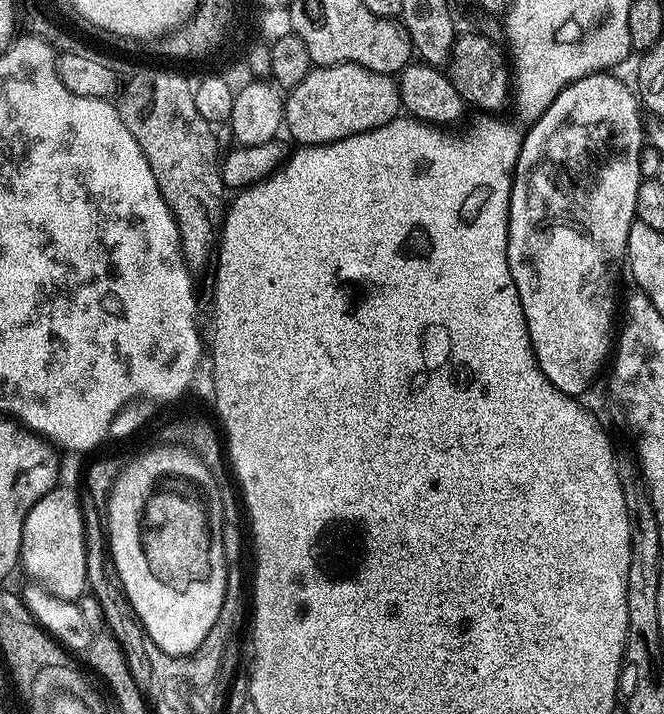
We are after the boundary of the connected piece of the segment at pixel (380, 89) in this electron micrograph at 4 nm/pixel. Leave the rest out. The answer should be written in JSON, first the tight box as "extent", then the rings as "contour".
{"extent":[284,64,401,146],"contour":[[[330,64],[313,67],[284,101],[284,123],[300,146],[329,144],[386,126],[401,115],[399,83],[389,73],[366,70],[357,64]]]}

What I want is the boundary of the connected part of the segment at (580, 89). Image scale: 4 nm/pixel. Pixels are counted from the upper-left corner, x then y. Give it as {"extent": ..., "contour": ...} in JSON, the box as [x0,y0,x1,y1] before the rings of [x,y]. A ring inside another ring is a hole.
{"extent":[508,72,646,398],"contour":[[[595,72],[581,80],[568,84],[554,102],[531,121],[532,129],[523,133],[520,141],[520,153],[516,163],[516,171],[512,178],[512,197],[508,211],[508,261],[510,274],[514,278],[514,286],[518,290],[518,298],[522,302],[522,314],[526,318],[526,326],[532,343],[532,353],[536,356],[542,374],[562,394],[573,398],[583,397],[583,392],[592,384],[592,379],[600,372],[600,367],[609,359],[614,348],[614,324],[612,319],[618,316],[618,300],[616,304],[616,267],[628,255],[626,238],[630,234],[630,226],[636,219],[636,203],[638,202],[638,186],[640,185],[640,152],[646,147],[646,120],[640,117],[642,105],[637,93],[627,88],[618,77],[608,72]]]}

